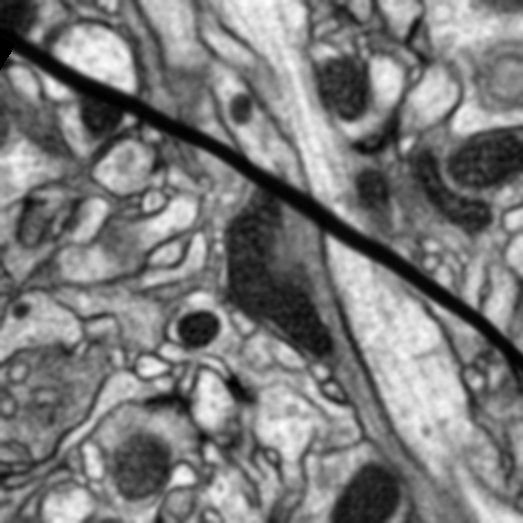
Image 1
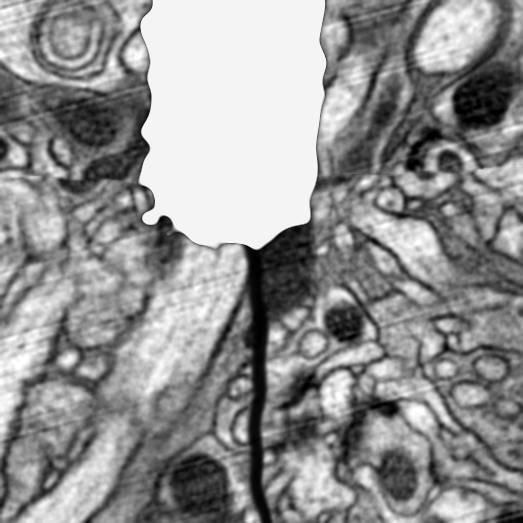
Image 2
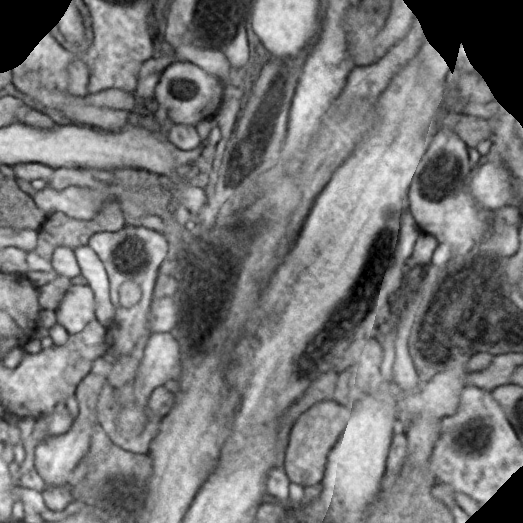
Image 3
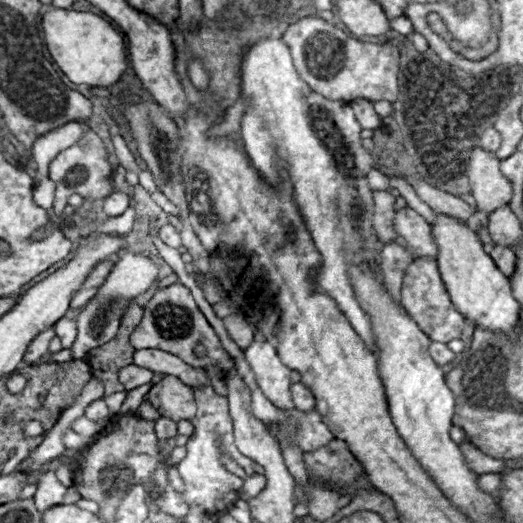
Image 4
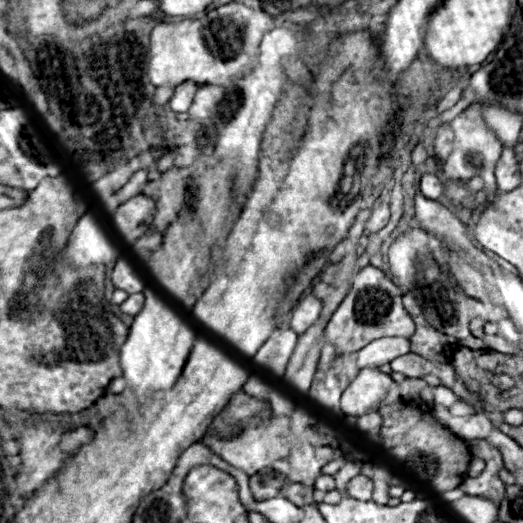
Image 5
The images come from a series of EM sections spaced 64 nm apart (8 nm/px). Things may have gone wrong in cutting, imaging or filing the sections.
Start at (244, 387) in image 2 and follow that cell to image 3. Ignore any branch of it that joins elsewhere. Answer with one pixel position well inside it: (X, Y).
(161, 402)

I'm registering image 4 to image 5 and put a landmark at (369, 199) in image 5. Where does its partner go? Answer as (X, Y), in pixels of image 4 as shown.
(181, 217)

